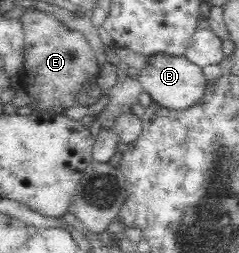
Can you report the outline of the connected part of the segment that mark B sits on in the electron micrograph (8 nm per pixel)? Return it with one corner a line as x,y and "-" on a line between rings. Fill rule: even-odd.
163,53
148,57
147,66
139,72
138,82
142,91
151,96
152,102
169,110
185,110
199,101
207,88
207,80
200,66
193,64
183,56
171,56

